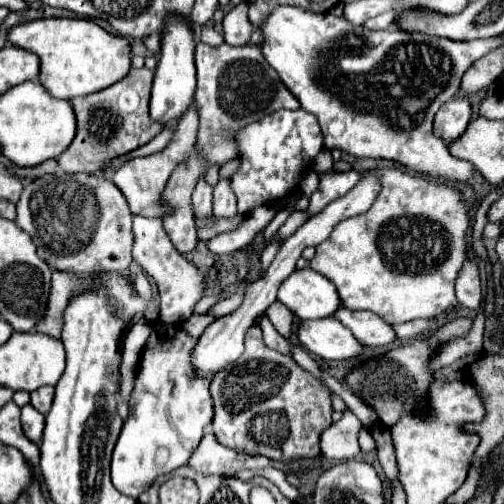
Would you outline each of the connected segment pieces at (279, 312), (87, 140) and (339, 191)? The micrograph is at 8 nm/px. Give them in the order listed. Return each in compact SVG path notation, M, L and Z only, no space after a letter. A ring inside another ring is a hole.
M275 301L268 307L265 314L281 335L289 337L293 327L293 313L285 305Z
M147 67L131 69L131 73L127 73L127 77L123 77L121 81L117 81L115 85L111 85L107 89L101 89L101 91L85 95L85 97L73 97L71 105L73 105L75 119L77 119L77 133L75 133L75 139L71 141L71 145L65 149L65 153L57 159L59 167L67 173L79 173L79 171L95 173L97 169L105 167L113 157L125 155L125 153L145 145L149 139L153 139L161 131L161 125L149 119L151 81L153 81L153 71L149 71ZM127 87L133 87L141 97L141 103L139 103L137 111L133 111L133 113L123 113L117 107L117 95Z
M345 171L345 173L319 173L319 187L317 191L311 195L311 205L309 205L309 213L317 215L319 211L323 211L323 207L339 197L343 197L349 189L353 189L353 185L359 181L359 173L357 171Z

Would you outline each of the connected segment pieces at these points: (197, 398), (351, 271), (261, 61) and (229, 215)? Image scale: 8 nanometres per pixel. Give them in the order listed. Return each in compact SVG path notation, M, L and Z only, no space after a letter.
M155 321L155 331L141 353L129 399L129 417L123 423L111 459L111 481L123 495L137 499L157 477L185 465L199 445L203 429L213 419L209 379L191 377L189 353L195 341L183 329Z
M381 169L381 193L377 201L373 201L369 211L339 221L333 233L317 245L309 267L335 283L341 305L347 309L373 311L389 325L435 317L457 305L453 283L469 249L465 241L467 225L467 209L461 195L449 185L399 169Z
M199 43L195 49L195 67L197 67L197 79L199 79L199 89L195 93L195 109L199 113L197 139L193 143L193 149L189 151L189 157L181 161L181 165L177 165L177 169L169 177L169 183L161 199L161 205L169 207L169 213L165 213L161 221L171 243L177 247L179 253L189 253L197 245L191 193L199 177L203 177L209 167L221 165L237 157L235 145L231 145L231 141L227 143L227 139L225 141L219 139L219 131L223 127L239 129L241 125L249 125L277 109L299 107L299 101L293 97L293 93L289 93L289 89L285 89L275 69L269 67L265 57L261 57L259 45L233 47L223 43L221 47L211 47L211 45Z
M221 179L213 189L213 217L215 219L233 219L237 215L235 195L229 187L229 179Z

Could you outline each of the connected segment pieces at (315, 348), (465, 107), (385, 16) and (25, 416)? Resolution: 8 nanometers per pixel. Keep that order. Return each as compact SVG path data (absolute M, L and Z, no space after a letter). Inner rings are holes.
M335 317L300 320L297 324L299 343L321 359L349 359L361 353L361 343Z
M455 95L435 115L433 131L437 137L441 137L449 143L449 141L457 139L467 129L469 119L471 119L471 105L469 105L467 97Z
M389 11L389 13L381 13L379 17L373 17L373 19L365 21L363 25L365 25L365 27L369 27L369 29L387 29L387 27L391 25L393 17L395 17L395 13L393 13L393 11Z
M31 405L21 407L21 425L23 425L23 433L27 439L31 439L33 443L41 441L45 417L37 409L33 409Z

